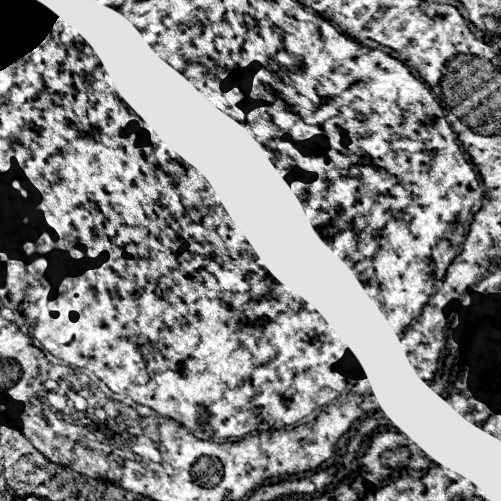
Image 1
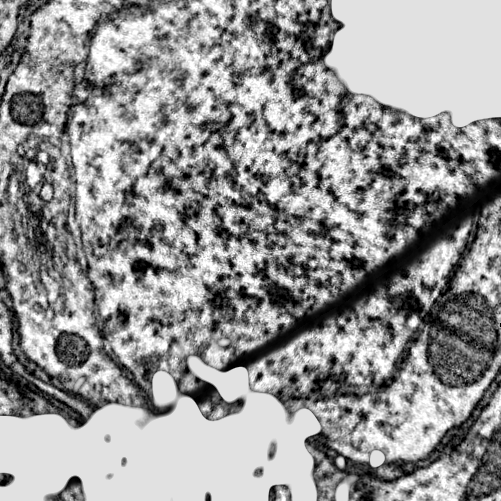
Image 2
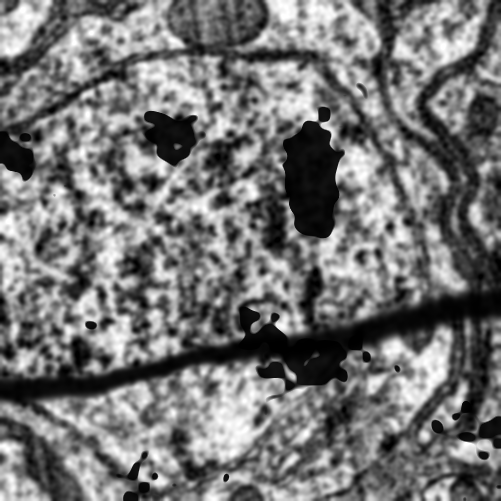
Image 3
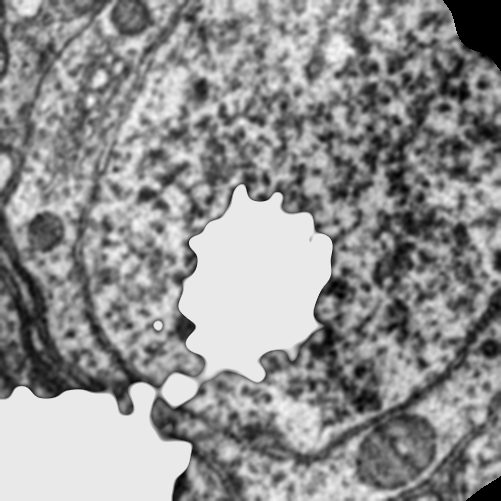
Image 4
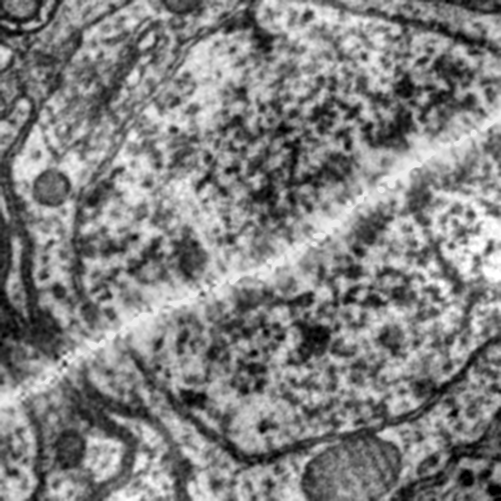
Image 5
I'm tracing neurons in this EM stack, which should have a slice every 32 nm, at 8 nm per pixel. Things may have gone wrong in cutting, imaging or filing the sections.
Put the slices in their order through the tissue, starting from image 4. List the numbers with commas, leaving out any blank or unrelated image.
4, 2, 1, 3, 5

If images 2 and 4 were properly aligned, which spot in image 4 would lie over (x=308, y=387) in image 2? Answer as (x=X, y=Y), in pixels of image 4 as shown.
(x=242, y=430)

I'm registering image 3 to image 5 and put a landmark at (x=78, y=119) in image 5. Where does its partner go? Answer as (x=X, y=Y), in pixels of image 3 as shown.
(x=374, y=398)

